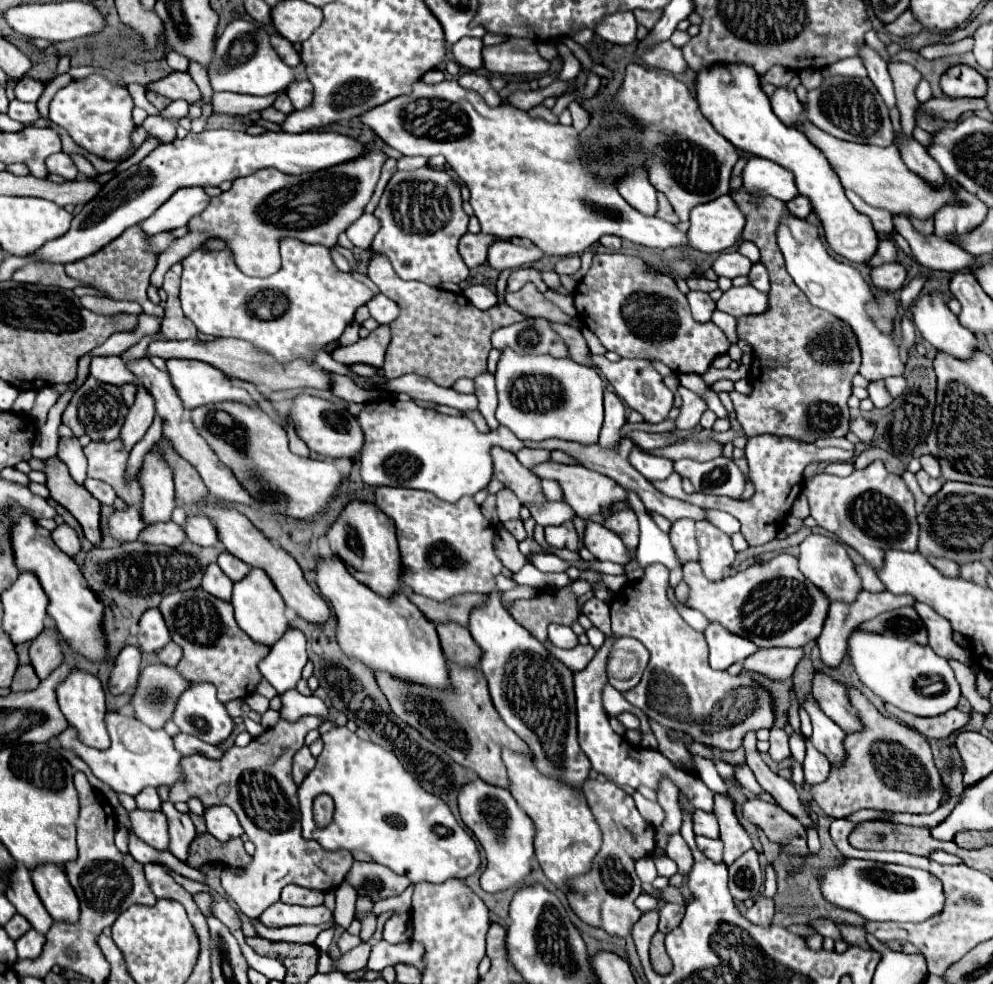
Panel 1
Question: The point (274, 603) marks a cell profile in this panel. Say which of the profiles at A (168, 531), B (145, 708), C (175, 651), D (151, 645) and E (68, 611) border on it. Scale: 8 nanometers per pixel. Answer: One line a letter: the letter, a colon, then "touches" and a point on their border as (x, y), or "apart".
A: apart
B: apart
C: apart
D: apart
E: apart

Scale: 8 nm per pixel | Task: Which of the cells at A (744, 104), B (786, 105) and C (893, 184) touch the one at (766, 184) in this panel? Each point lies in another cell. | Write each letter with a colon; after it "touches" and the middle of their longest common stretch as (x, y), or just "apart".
A: touches (783, 167)
B: apart
C: apart

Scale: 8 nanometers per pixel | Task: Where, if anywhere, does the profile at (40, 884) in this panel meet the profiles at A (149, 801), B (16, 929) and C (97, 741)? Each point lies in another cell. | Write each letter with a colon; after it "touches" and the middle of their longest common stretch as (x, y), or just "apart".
A: apart
B: apart
C: apart

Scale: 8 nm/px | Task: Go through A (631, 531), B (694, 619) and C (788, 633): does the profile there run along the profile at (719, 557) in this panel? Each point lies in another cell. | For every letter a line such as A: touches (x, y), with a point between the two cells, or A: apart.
A: apart
B: apart
C: touches (710, 579)

